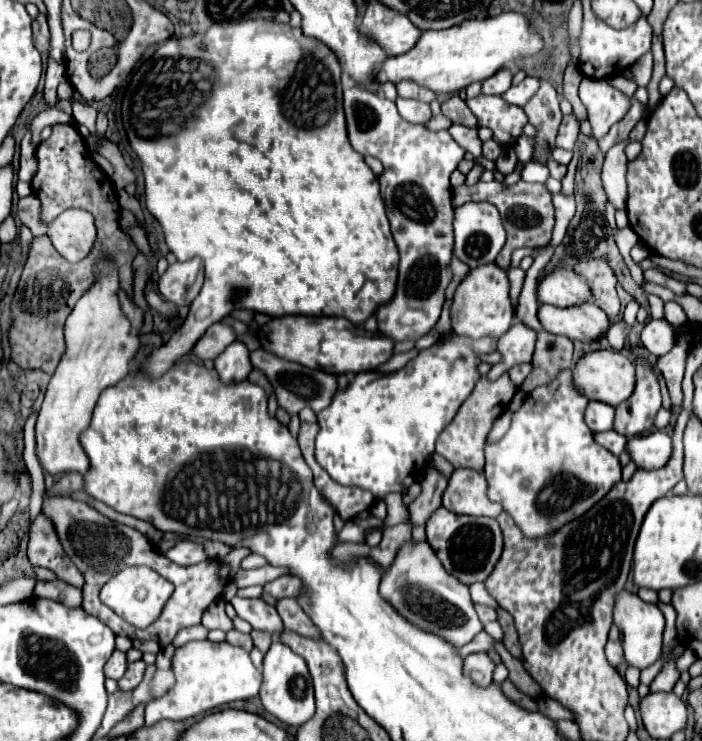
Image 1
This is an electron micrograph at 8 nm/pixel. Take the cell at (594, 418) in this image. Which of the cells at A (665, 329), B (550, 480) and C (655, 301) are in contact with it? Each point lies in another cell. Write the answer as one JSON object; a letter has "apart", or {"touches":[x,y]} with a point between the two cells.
{"A":"apart","B":{"touches":[585,420]},"C":"apart"}

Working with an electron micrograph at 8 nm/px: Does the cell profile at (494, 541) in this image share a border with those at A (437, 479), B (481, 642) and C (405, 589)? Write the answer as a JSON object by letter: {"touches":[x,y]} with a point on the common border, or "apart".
{"A":{"touches":[431,514]},"B":"apart","C":{"touches":[443,565]}}

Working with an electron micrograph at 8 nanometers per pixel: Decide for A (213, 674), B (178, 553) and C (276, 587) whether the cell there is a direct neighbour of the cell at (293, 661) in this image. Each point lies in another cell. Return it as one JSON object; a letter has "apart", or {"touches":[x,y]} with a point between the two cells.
{"A":{"touches":[261,682]},"B":"apart","C":"apart"}

